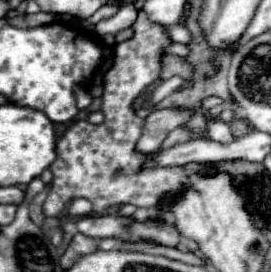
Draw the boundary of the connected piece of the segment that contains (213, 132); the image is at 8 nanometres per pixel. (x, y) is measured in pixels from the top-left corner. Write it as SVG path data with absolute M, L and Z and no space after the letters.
M206 119L206 125L208 125L208 137L218 141L218 143L230 143L234 137L230 133L230 127L224 123L224 121L218 121L218 119Z

